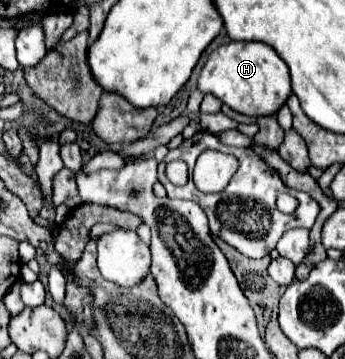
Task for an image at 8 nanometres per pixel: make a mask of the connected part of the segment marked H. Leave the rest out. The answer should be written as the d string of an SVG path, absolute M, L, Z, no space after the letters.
M231 41L227 45L217 47L197 81L197 87L203 95L211 93L217 99L221 99L225 105L235 109L243 115L273 115L277 113L287 97L291 95L291 77L285 61L275 53L273 47L265 43L243 43L243 41Z

